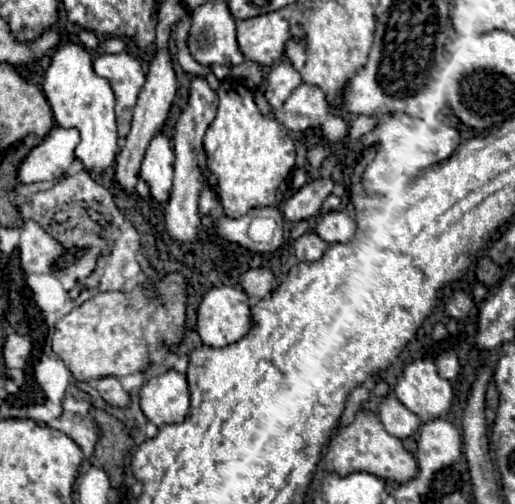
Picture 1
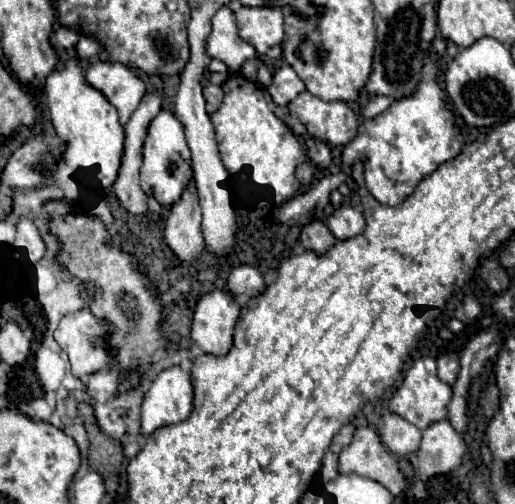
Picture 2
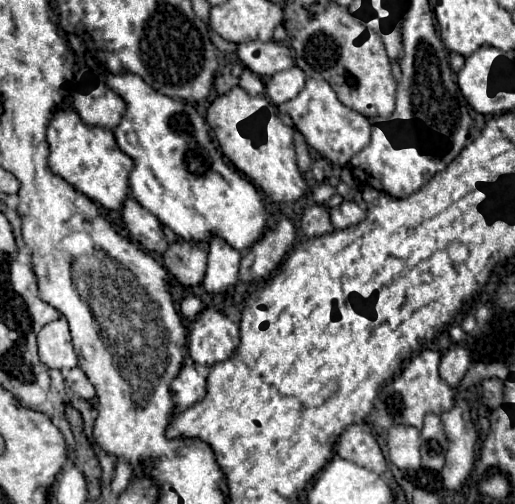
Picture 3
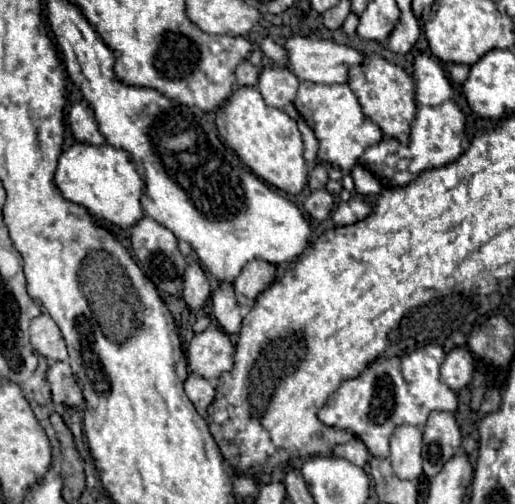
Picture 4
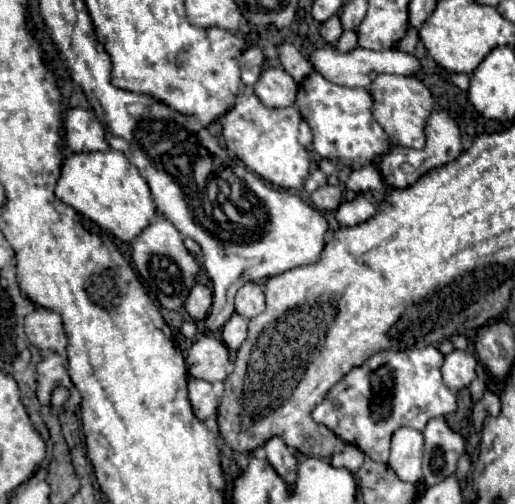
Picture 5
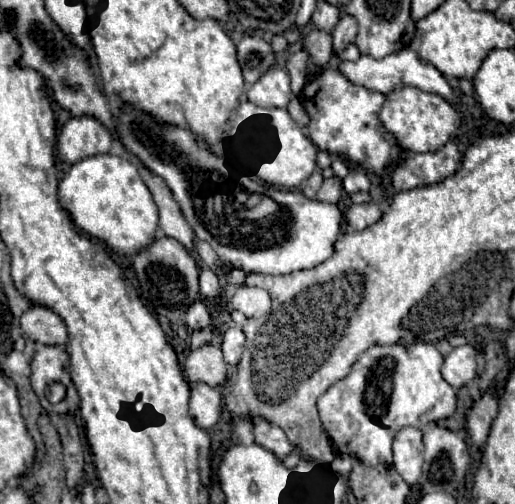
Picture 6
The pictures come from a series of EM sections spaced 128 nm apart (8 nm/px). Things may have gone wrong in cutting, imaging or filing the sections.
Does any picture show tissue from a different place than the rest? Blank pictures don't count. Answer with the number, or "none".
none

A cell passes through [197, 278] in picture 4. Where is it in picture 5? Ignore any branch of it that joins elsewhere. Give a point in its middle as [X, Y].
[201, 300]

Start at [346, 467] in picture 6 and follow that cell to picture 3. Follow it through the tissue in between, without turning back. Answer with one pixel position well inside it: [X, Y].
[357, 444]

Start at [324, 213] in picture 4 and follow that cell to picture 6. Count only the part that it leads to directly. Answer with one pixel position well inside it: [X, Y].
[332, 192]

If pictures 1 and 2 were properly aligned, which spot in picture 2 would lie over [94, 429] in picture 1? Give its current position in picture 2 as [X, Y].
[96, 432]

